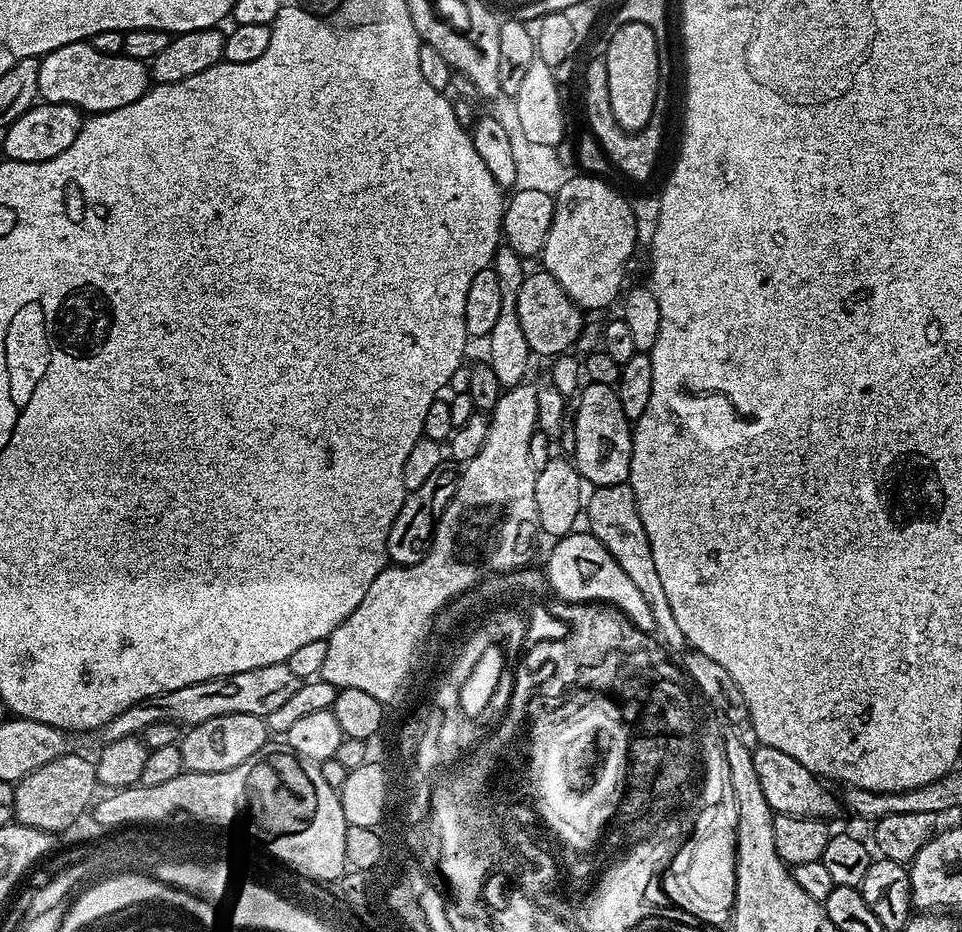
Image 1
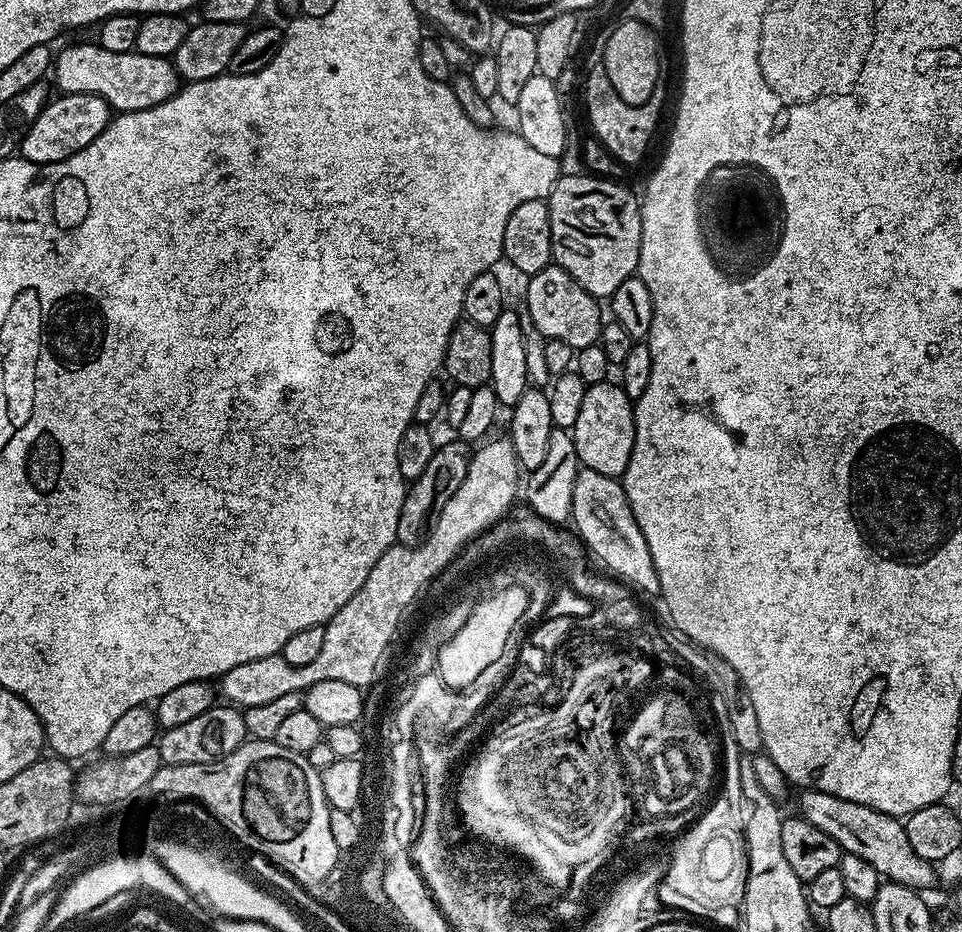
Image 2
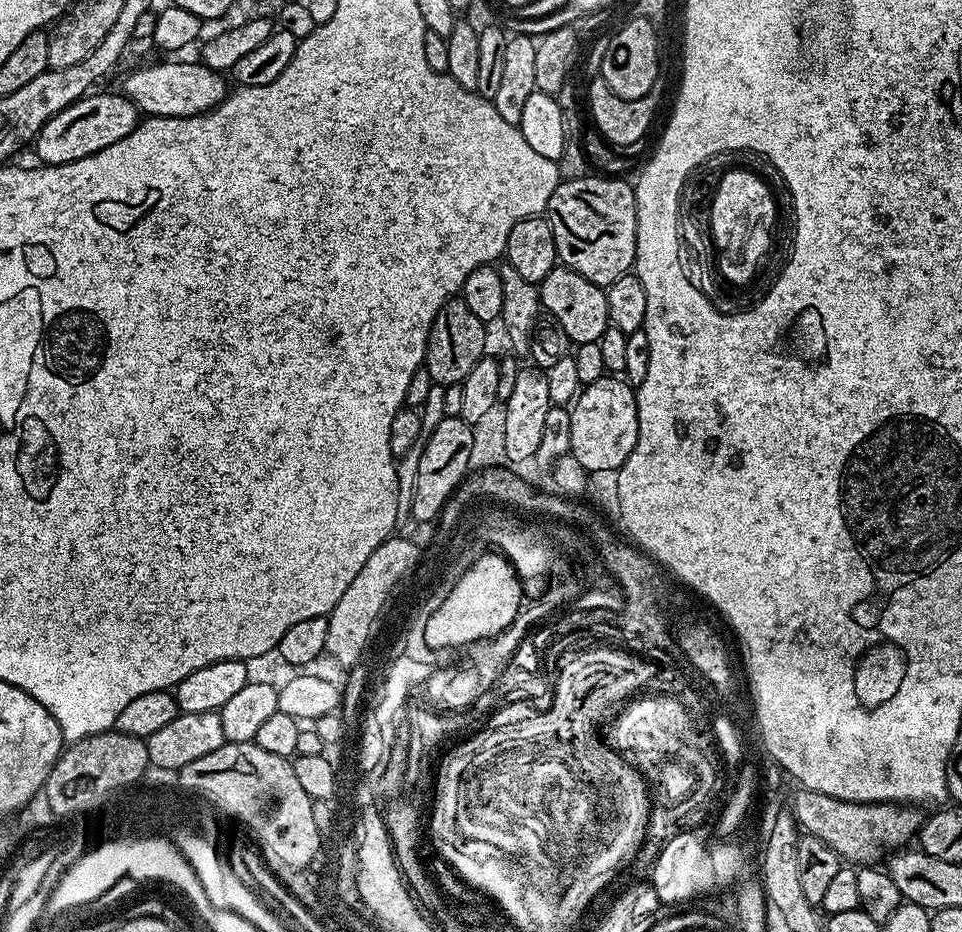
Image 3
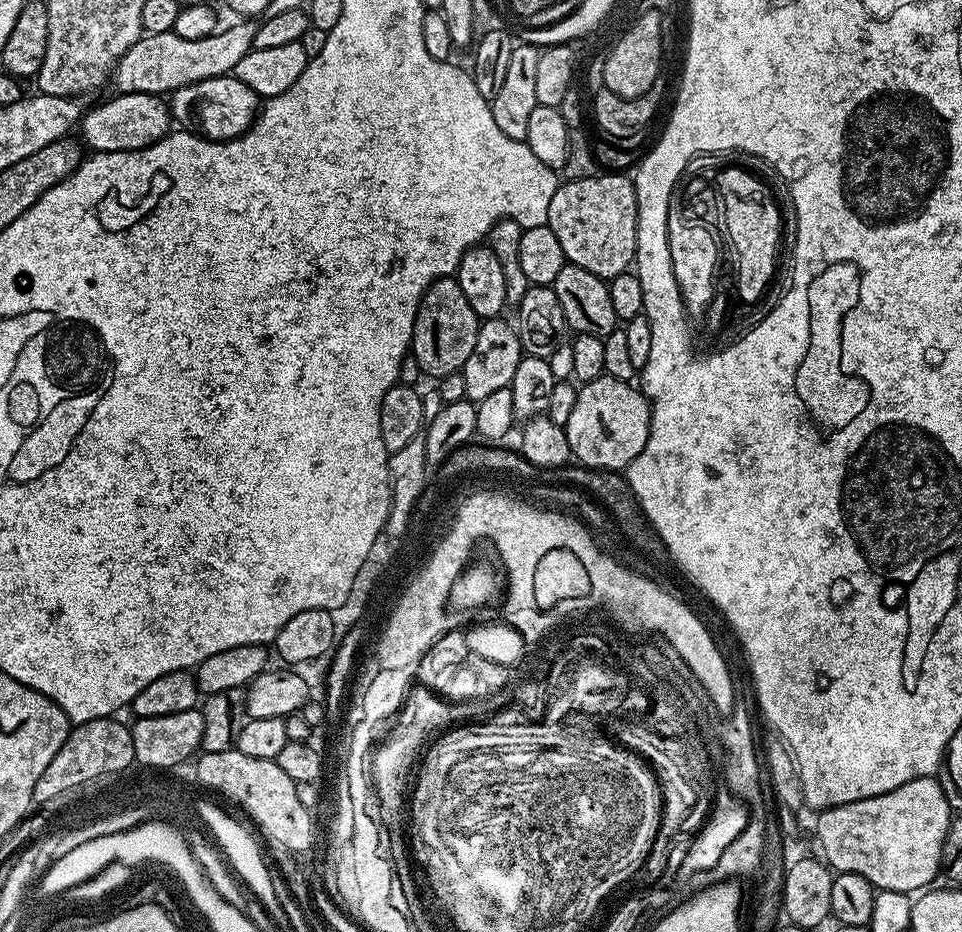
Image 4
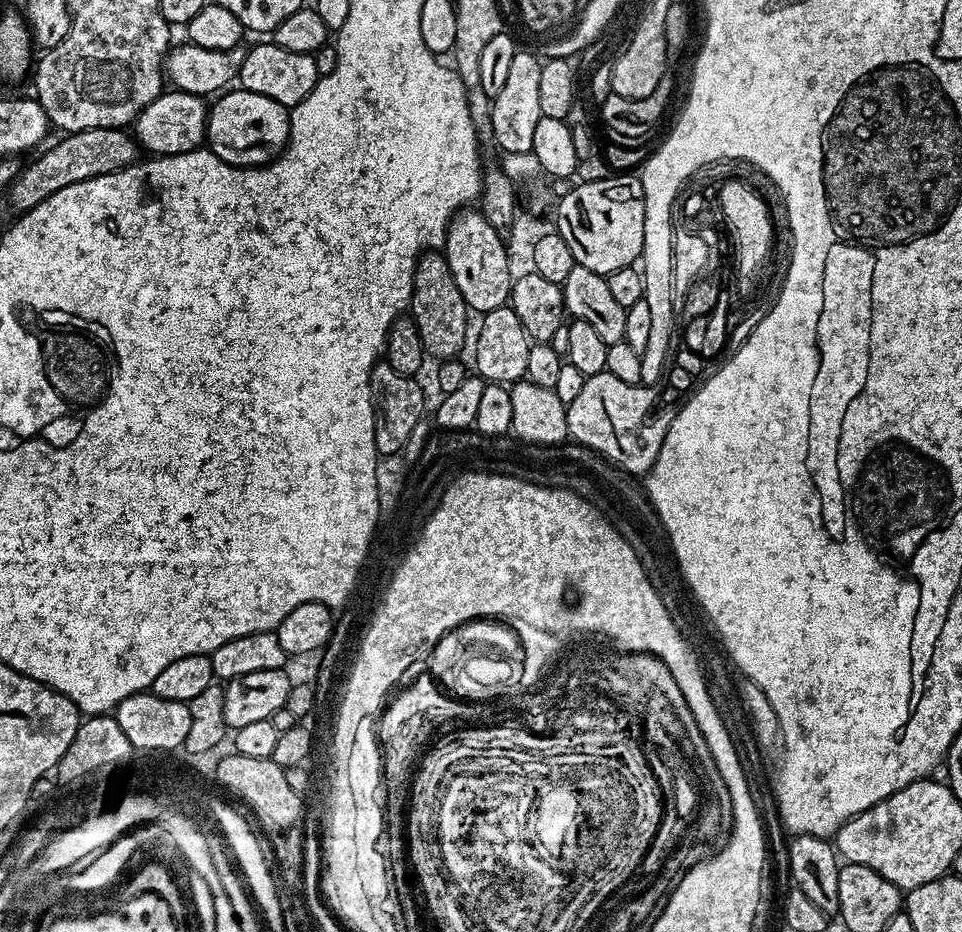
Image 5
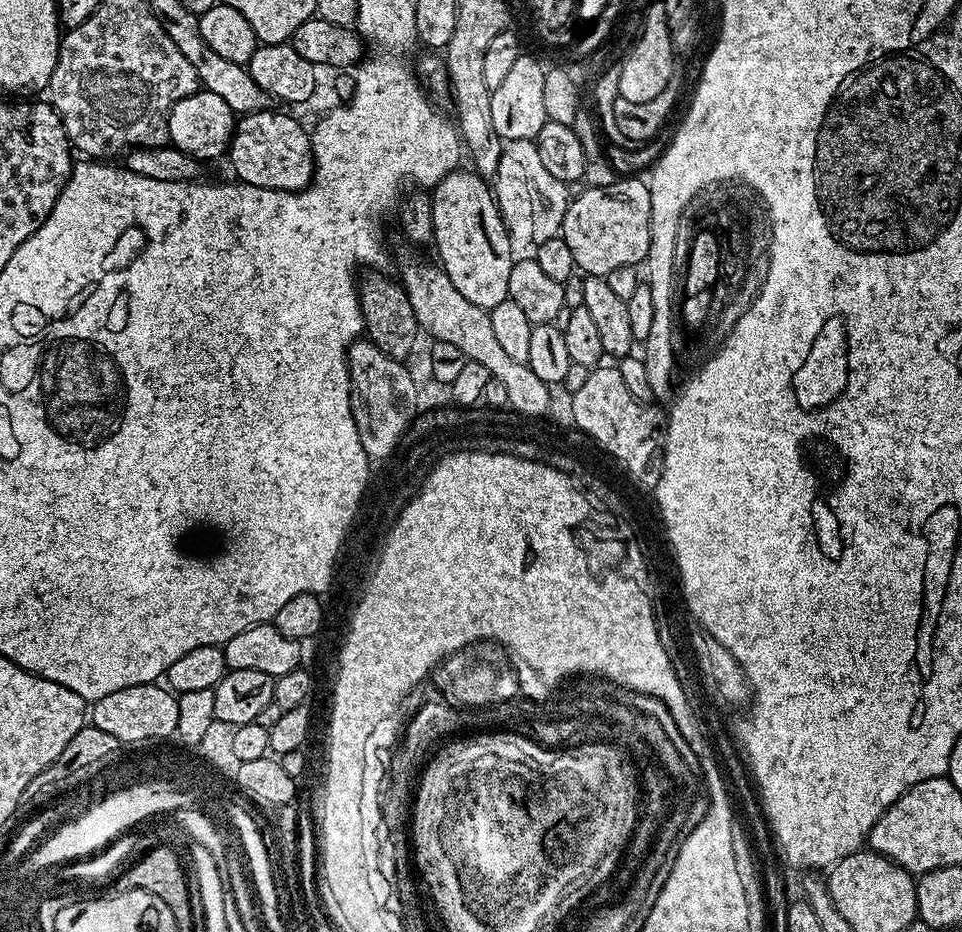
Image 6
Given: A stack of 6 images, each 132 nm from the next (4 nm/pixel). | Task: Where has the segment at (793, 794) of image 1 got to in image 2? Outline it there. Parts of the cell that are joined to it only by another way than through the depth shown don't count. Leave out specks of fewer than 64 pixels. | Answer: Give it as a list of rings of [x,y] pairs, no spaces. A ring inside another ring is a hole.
[[[806,788],[799,795],[799,815],[810,822],[810,826],[818,826],[818,830],[830,834],[830,838],[838,842],[841,853],[849,852],[858,858],[866,858],[866,862],[878,870],[881,878],[893,884],[925,890],[935,882],[933,861],[918,858],[918,854],[914,854],[914,846],[910,846],[910,838],[906,838],[906,830],[897,817],[882,814],[858,802],[846,802],[846,798],[831,796],[822,790]]]

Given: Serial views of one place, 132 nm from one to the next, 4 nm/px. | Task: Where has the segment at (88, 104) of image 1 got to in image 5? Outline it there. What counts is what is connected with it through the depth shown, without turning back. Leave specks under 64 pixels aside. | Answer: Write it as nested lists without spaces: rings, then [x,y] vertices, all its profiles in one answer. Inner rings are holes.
[[[236,86],[223,94],[217,95],[208,108],[208,135],[206,137],[207,147],[212,149],[212,153],[222,162],[226,162],[235,168],[258,168],[273,160],[283,152],[288,144],[290,134],[289,109],[284,105],[274,102],[274,98],[266,98],[266,94],[254,94],[250,90]]]

